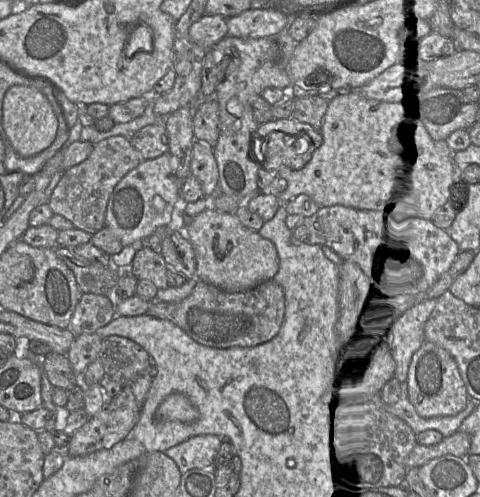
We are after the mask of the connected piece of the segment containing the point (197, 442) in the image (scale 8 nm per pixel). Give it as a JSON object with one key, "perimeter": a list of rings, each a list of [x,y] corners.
{"perimeter":[[[213,434],[193,436],[164,453],[173,459],[183,474],[194,468],[213,469],[222,442]]]}

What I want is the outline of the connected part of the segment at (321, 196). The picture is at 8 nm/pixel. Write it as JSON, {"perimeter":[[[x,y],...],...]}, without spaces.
{"perimeter":[[[357,90],[344,91],[339,93],[335,98],[329,101],[327,110],[323,117],[320,134],[322,144],[314,151],[311,160],[301,170],[293,170],[287,166],[281,166],[278,169],[278,177],[286,181],[286,189],[277,195],[282,204],[286,204],[300,194],[308,195],[321,208],[334,205],[342,205],[358,210],[373,212],[397,212],[407,215],[415,220],[429,222],[431,216],[441,207],[449,202],[450,190],[453,182],[460,184],[459,172],[452,159],[453,152],[449,149],[446,141],[434,140],[425,129],[421,121],[409,110],[407,104],[394,102],[385,102],[375,99],[368,99],[362,96]]]}

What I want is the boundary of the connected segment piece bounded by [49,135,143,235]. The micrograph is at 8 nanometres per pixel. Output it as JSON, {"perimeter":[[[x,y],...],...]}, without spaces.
{"perimeter":[[[112,136],[93,144],[91,154],[81,163],[67,169],[49,199],[54,214],[71,221],[75,228],[91,235],[105,226],[108,200],[116,184],[142,161],[129,137]]]}

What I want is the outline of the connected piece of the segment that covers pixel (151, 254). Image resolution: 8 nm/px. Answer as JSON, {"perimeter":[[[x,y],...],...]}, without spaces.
{"perimeter":[[[141,246],[128,269],[138,280],[151,282],[158,289],[169,287],[166,273],[167,264],[160,253]]]}

